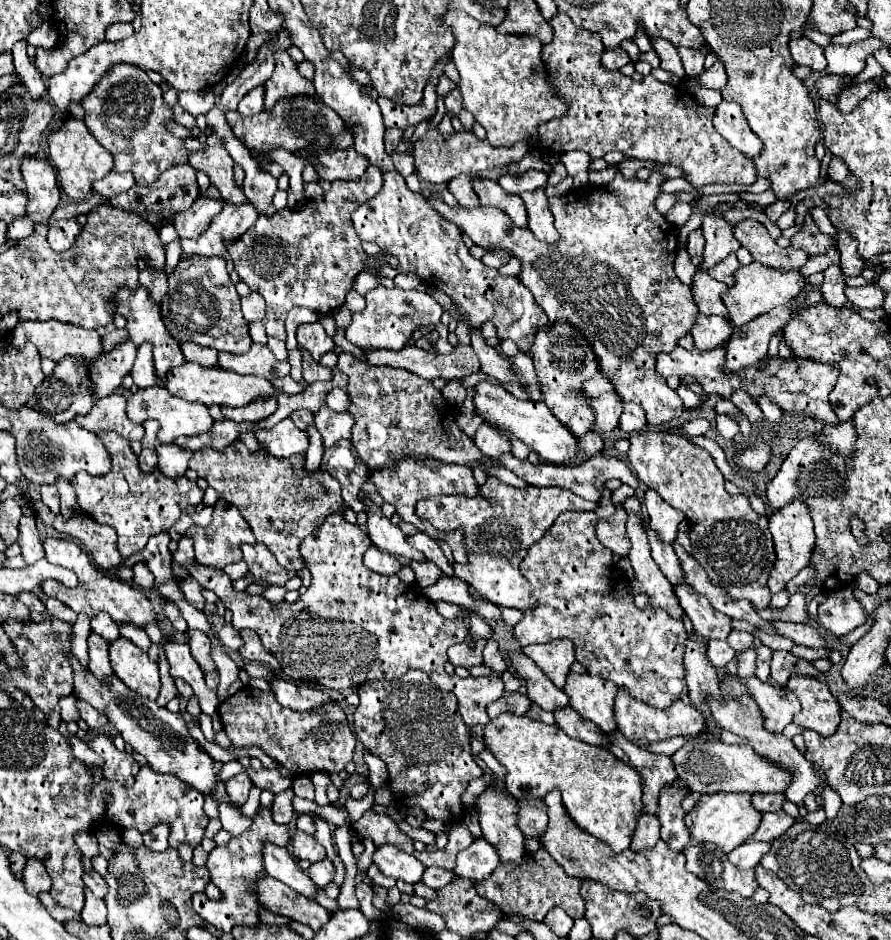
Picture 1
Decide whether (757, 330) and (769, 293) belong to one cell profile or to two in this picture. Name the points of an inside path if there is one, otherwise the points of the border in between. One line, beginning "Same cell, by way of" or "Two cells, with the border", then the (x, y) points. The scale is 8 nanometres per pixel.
Two cells, with the border (733, 327), (741, 327), (746, 325), (746, 323), (751, 323), (760, 315), (768, 313), (768, 311), (781, 304), (786, 304), (797, 295)

